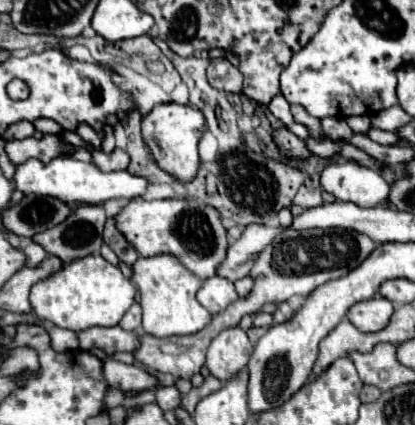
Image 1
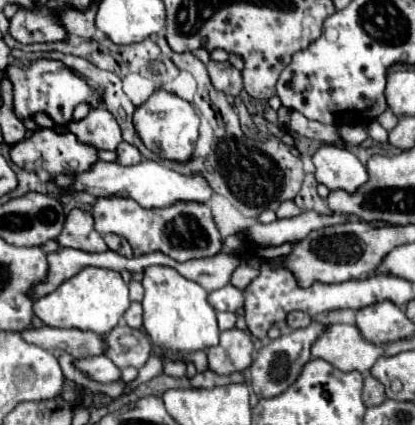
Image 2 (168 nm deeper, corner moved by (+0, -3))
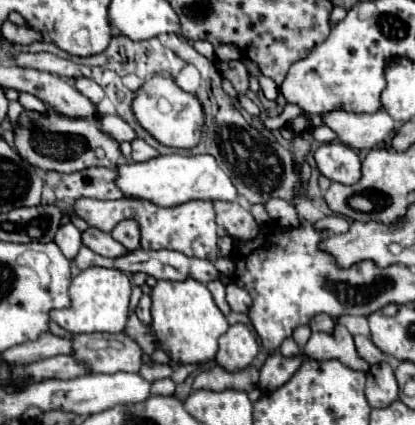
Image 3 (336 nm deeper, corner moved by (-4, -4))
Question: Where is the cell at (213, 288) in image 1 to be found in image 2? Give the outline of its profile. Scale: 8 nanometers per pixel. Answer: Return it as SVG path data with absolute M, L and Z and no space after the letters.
M229 283L229 285L209 293L209 303L217 311L237 311L239 307L243 307L243 291Z

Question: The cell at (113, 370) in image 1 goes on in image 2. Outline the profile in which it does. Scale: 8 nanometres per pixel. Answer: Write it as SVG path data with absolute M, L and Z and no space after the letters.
M105 355L75 359L75 367L87 379L93 379L93 381L99 381L99 383L113 383L113 381L121 379L121 369L111 359L107 359Z

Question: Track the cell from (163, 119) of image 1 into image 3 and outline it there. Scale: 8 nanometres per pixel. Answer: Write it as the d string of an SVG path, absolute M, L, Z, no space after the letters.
M155 76L145 82L143 88L139 88L135 100L133 100L133 114L137 122L163 146L171 148L193 148L199 140L199 132L203 128L203 110L199 100L183 92L173 78L167 76Z

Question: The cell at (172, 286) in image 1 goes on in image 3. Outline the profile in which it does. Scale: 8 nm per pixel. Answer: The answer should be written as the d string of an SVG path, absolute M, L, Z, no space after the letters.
M193 278L183 282L157 280L151 288L151 328L157 334L161 348L181 364L205 364L211 362L217 354L217 340L227 332L229 324L221 310L215 306L209 288Z

